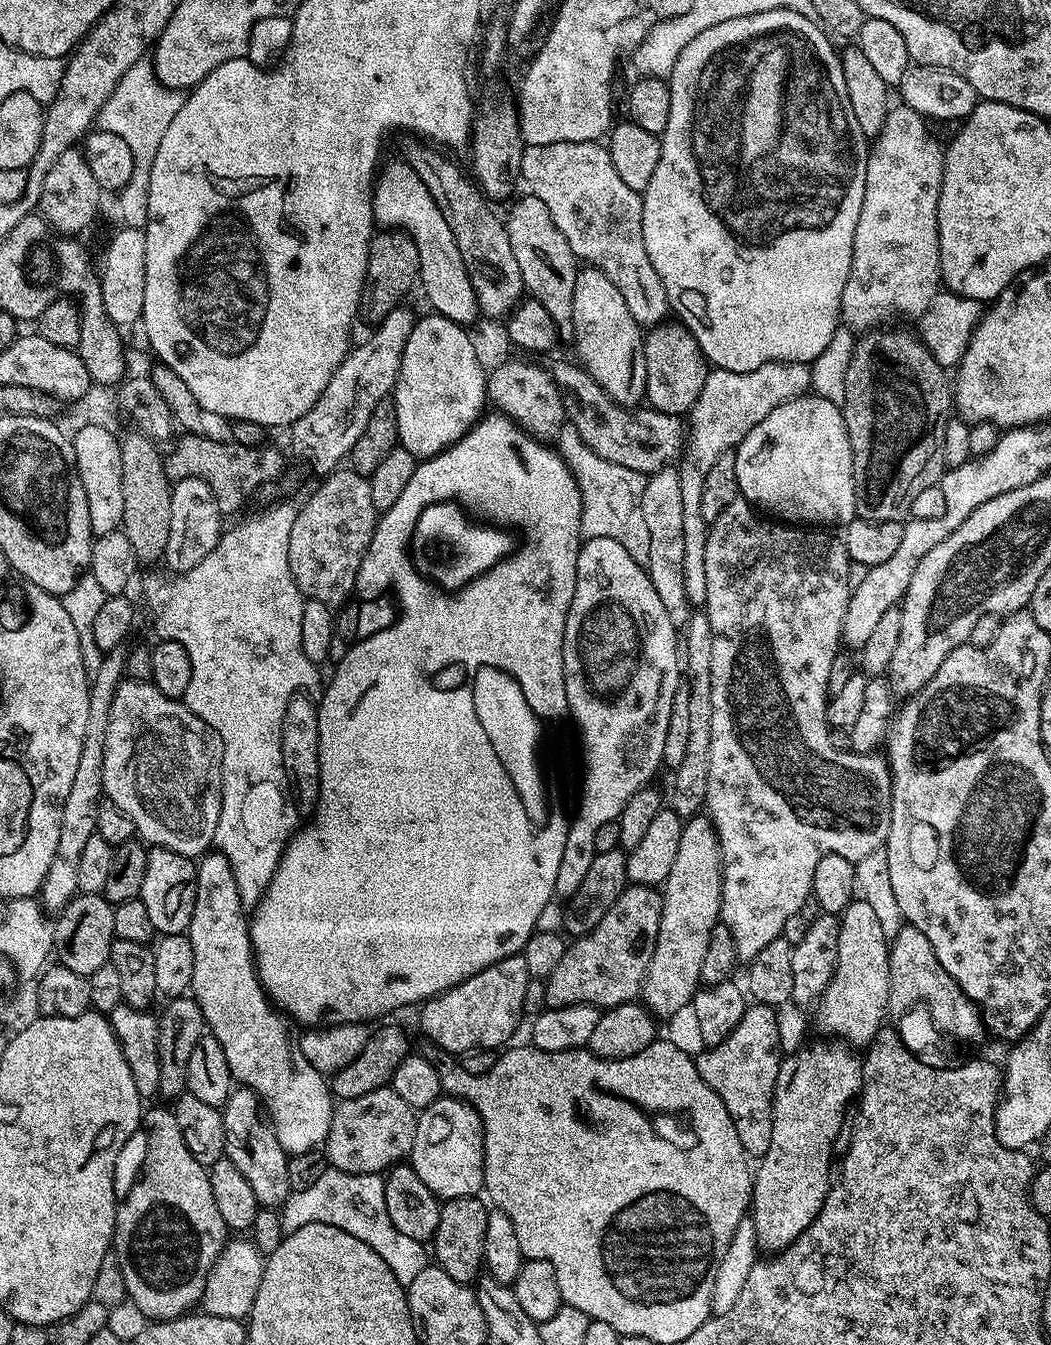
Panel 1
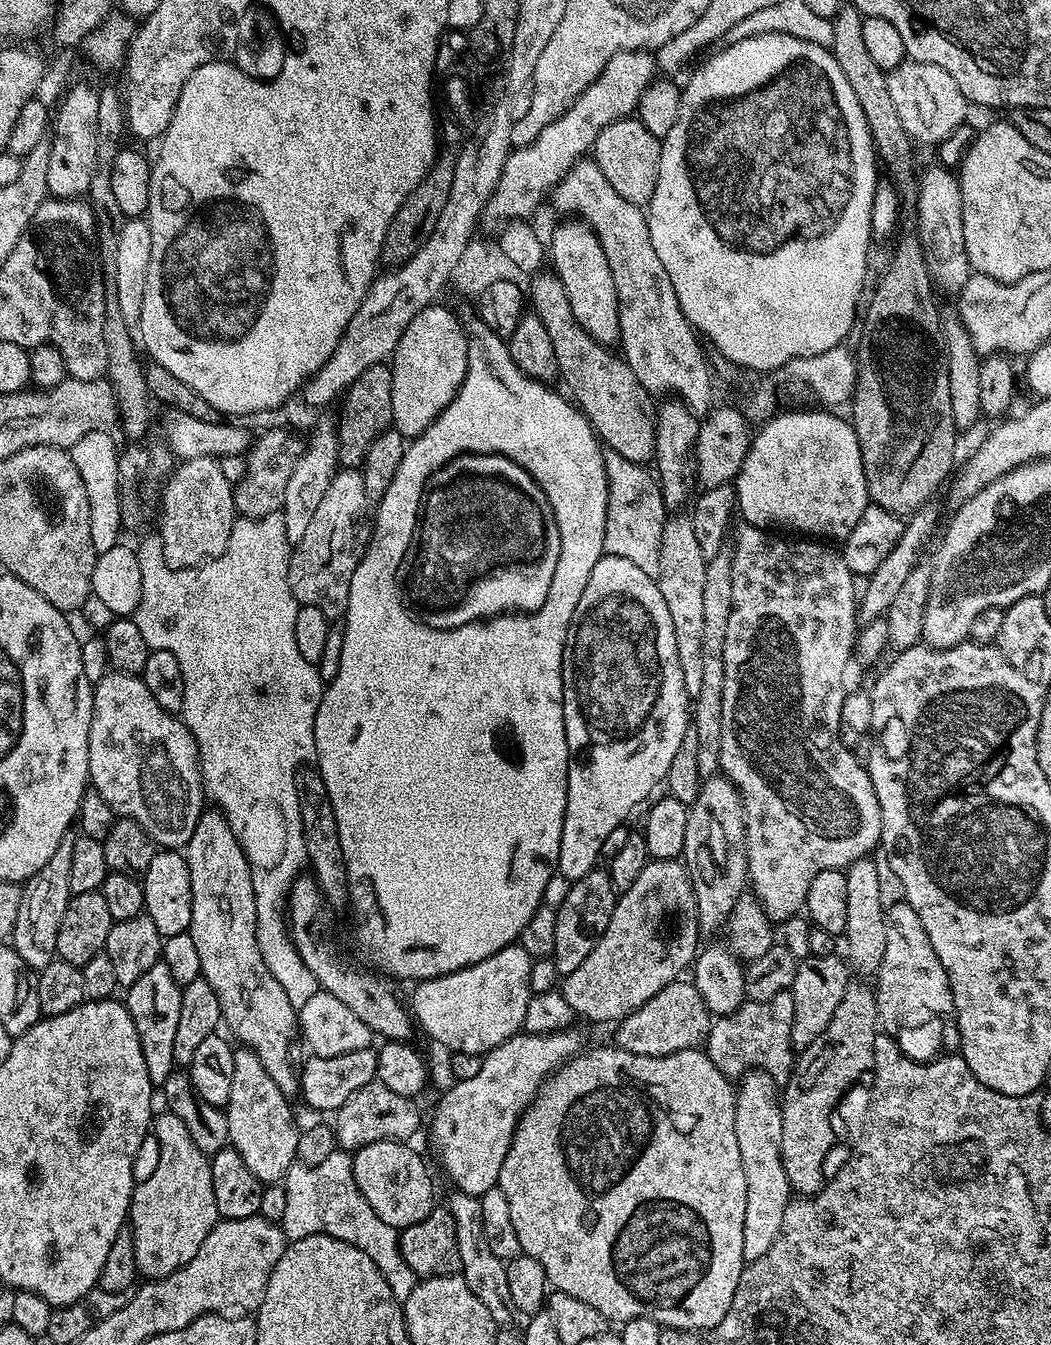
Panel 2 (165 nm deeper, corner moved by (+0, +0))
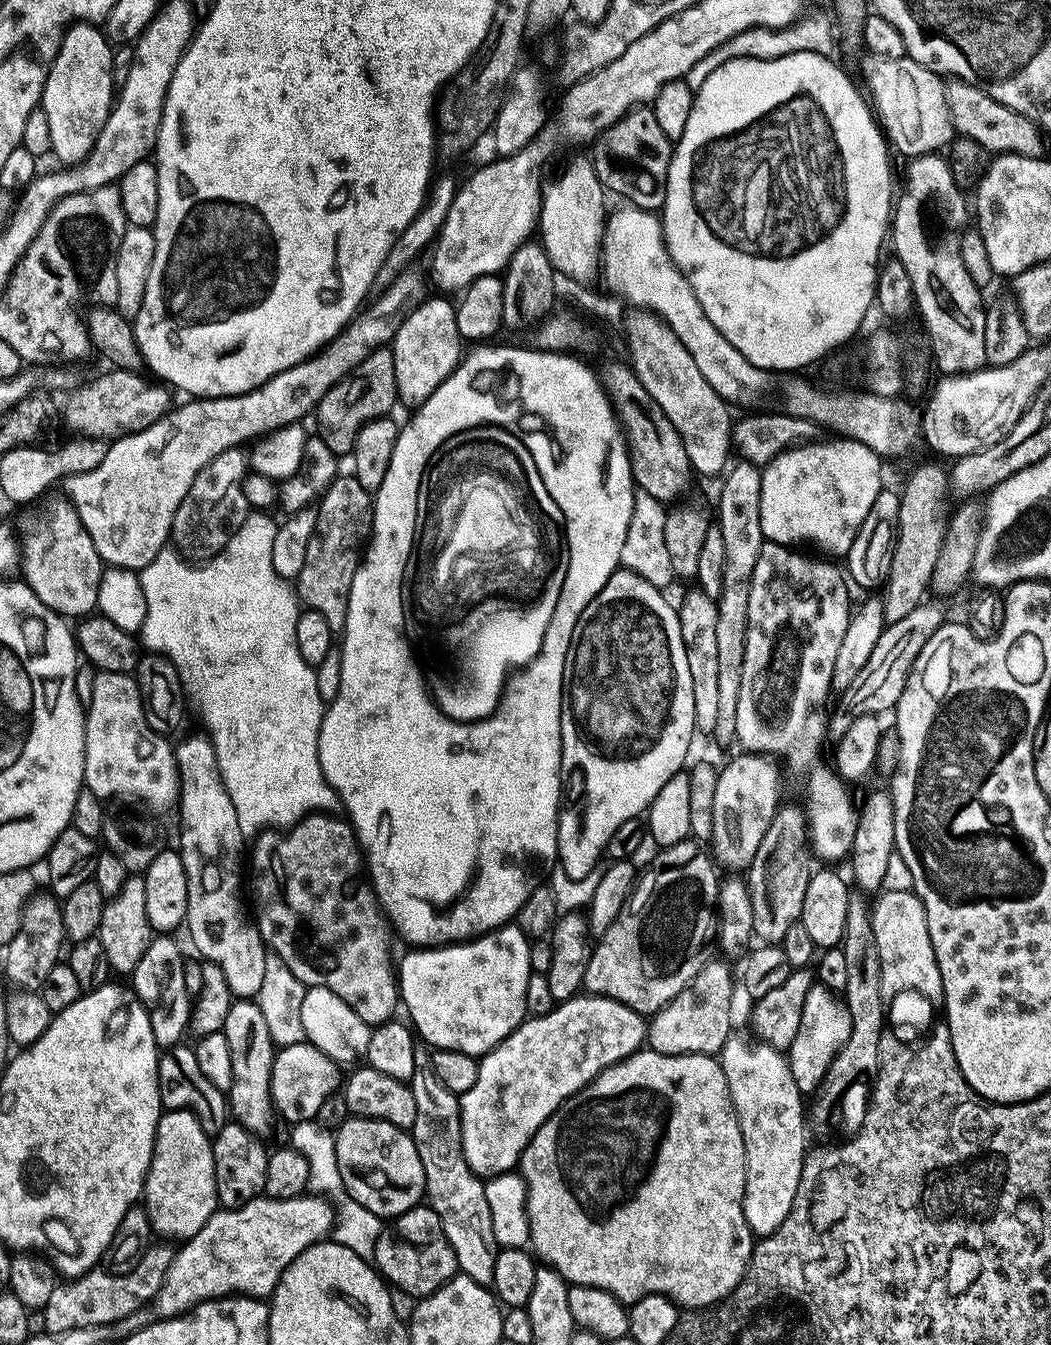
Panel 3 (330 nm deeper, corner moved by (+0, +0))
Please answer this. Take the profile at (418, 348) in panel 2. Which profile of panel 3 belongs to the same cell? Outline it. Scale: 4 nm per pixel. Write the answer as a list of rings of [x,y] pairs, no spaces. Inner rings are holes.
[[[425,298],[400,321],[396,337],[390,345],[394,358],[394,382],[399,403],[419,406],[450,378],[462,359],[462,341],[458,334],[456,304],[451,299]]]

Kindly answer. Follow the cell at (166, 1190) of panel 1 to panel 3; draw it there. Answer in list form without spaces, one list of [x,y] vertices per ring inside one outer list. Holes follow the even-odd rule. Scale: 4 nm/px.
[[[174,1110],[161,1115],[156,1127],[152,1161],[144,1179],[142,1206],[148,1211],[153,1233],[176,1242],[198,1234],[198,1230],[202,1230],[202,1226],[206,1226],[208,1219],[217,1212],[212,1141],[194,1114]]]

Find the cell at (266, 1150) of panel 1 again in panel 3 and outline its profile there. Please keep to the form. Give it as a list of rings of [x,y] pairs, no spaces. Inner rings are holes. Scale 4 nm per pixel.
[[[233,999],[230,1014],[226,1014],[223,1032],[230,1046],[230,1062],[234,1065],[234,1078],[231,1086],[226,1089],[231,1119],[255,1136],[263,1137],[264,1132],[271,1130],[274,1121],[272,1096],[269,1094],[274,1045],[270,1029],[266,1026],[266,1018],[255,999]]]

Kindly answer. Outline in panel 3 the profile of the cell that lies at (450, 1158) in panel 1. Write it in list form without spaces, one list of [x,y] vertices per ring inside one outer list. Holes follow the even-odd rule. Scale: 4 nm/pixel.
[[[577,994],[570,1000],[557,1003],[550,1014],[525,1019],[524,1023],[519,1024],[497,1048],[493,1048],[492,1051],[486,1053],[486,1055],[479,1057],[480,1069],[478,1070],[478,1078],[474,1081],[474,1086],[470,1086],[470,1090],[459,1093],[462,1150],[465,1154],[466,1162],[469,1163],[470,1170],[473,1171],[474,1175],[481,1178],[501,1176],[503,1172],[513,1171],[513,1169],[519,1165],[520,1155],[526,1150],[530,1138],[534,1138],[536,1131],[541,1128],[574,1093],[581,1092],[602,1070],[606,1070],[610,1065],[616,1064],[619,1060],[626,1059],[626,1057],[631,1056],[634,1052],[641,1051],[645,1040],[645,1017],[641,1015],[641,1013],[630,1010],[622,1002],[611,1000],[605,996]]]

